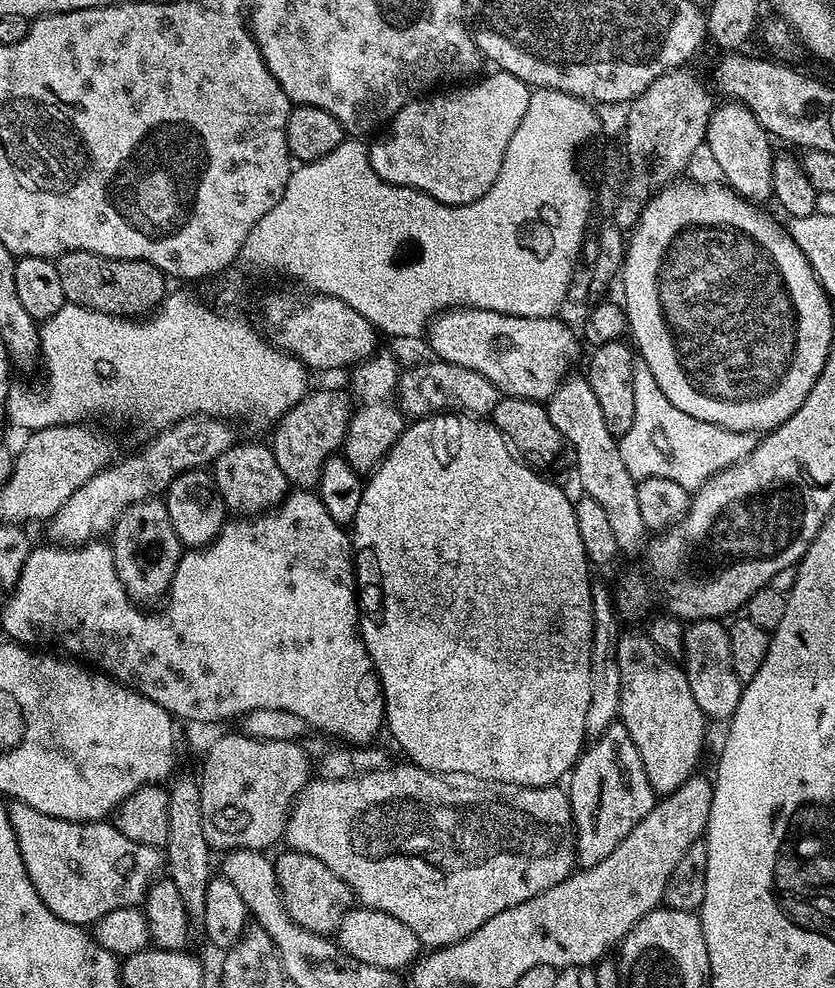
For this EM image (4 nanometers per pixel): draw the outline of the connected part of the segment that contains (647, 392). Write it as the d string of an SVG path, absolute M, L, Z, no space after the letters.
M643 362L632 365L634 380L634 422L624 436L619 437L620 462L630 470L636 481L646 478L670 478L670 482L678 482L678 486L695 490L700 488L716 472L729 468L742 458L746 458L754 450L757 437L750 432L731 432L717 424L702 422L698 418L690 418L690 414L682 414L666 394L662 394L662 386L654 382L654 374Z

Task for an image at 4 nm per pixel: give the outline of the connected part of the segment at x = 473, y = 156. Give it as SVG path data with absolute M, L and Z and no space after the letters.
M492 70L492 73L485 80L479 80L465 83L463 86L452 86L447 90L437 91L435 94L425 95L423 98L411 100L406 106L402 106L402 110L384 130L388 132L381 131L375 137L377 140L368 144L368 161L374 170L374 174L378 174L378 178L382 178L391 184L407 186L419 192L430 194L430 198L434 198L443 204L469 204L478 198L482 198L482 194L486 194L486 190L490 190L490 186L494 186L494 178L498 178L498 170L502 170L502 158L506 158L506 146L510 146L510 138L514 138L514 130L518 130L518 122L522 122L522 118L526 114L526 106L530 106L532 92L529 85L523 84L518 78L514 78L514 74L509 72Z

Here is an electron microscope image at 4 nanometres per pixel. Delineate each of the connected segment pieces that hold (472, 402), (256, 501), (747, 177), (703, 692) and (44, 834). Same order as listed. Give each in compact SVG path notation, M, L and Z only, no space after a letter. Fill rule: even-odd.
M428 358L425 364L405 367L401 371L394 400L408 418L437 414L471 414L477 418L488 418L494 406L498 406L501 395L494 382L490 382L490 378L482 378L478 370L466 370L466 366L458 366L448 360Z
M233 443L232 447L211 464L210 475L225 509L240 518L251 518L259 516L261 512L272 511L284 501L284 497L290 491L286 474L282 474L282 469L278 466L278 458L274 458L267 443Z
M728 98L717 103L710 114L708 129L704 135L706 152L712 155L714 163L720 167L723 183L733 188L737 194L753 202L771 201L772 194L772 152L773 137L761 126L758 118L750 114L744 104L738 104ZM724 103L724 104L720 104Z
M693 620L684 629L684 655L682 667L686 674L686 682L690 682L690 691L694 693L694 702L698 702L698 710L709 721L732 719L734 710L738 710L738 702L742 691L742 682L738 674L734 674L734 662L730 662L730 638L728 628L720 620Z
M19 802L8 804L8 817L10 826L14 826L14 834L18 838L18 850L22 854L26 874L34 890L38 890L38 898L42 898L44 905L55 916L71 924L92 926L97 920L110 914L110 910L143 905L149 888L161 875L166 864L161 849L135 844L133 840L126 838L126 834L117 830L115 823L112 822L79 824L69 820L59 820L50 818L50 814L42 814L42 810L34 810L34 806L26 806Z

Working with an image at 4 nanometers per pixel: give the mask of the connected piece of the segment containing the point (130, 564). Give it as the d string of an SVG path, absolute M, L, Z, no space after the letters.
M163 499L140 500L130 505L112 528L110 547L114 554L114 570L131 600L140 606L152 606L148 604L167 597L168 587L178 570L182 545L178 534L174 534L174 522L170 522Z

